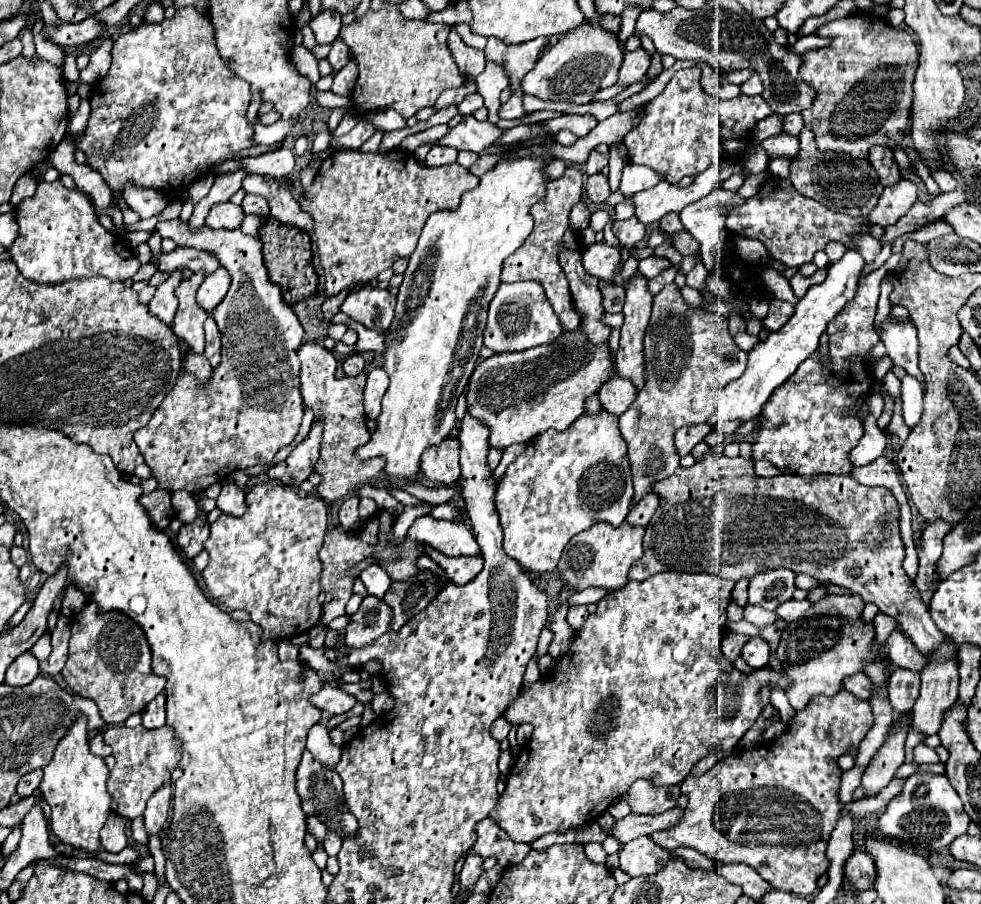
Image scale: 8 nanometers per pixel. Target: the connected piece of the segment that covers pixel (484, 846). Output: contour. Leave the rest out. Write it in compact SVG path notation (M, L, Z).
M489 817L477 823L475 833L477 843L473 851L483 859L495 857L501 867L509 867L523 861L525 855L531 851L527 843L513 843L507 833L503 833L503 829L499 829L499 825L495 825L495 821L491 821Z

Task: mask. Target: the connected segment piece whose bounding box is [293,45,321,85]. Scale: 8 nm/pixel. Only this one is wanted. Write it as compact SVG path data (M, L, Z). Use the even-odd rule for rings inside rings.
M297 45L293 49L293 63L297 65L297 71L303 73L305 77L309 77L309 81L315 85L319 81L319 67L317 67L317 59L311 55L309 49L305 49L303 45Z

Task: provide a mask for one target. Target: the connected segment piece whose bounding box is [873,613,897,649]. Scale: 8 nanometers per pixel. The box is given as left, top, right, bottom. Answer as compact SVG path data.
M879 613L875 619L873 619L873 625L875 625L875 631L877 631L877 643L881 649L885 649L885 643L887 643L887 637L893 633L893 629L897 627L895 619L885 615L885 613Z

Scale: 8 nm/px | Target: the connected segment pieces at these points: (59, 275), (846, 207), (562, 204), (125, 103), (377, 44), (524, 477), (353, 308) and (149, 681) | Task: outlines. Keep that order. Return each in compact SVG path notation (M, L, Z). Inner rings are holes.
M59 179L53 183L39 183L35 195L29 199L23 199L15 207L15 219L19 225L19 233L17 233L17 239L13 241L13 245L9 247L9 253L13 255L13 261L19 267L19 271L35 283L63 283L69 279L93 277L93 275L101 275L101 277L107 277L113 281L127 281L141 267L141 263L137 261L137 257L133 255L131 249L113 247L115 235L101 227L89 197L79 189L63 187Z
M803 129L799 133L799 141L801 149L791 163L791 175L789 175L793 187L801 195L815 199L829 209L847 213L851 217L867 217L883 193L883 185L873 165L867 159L845 157L843 153L835 153L831 149L829 151L817 149L815 135L811 133L811 129Z
M569 167L561 179L553 179L547 185L547 195L531 207L531 217L535 219L535 227L531 235L513 255L505 259L505 265L503 265L503 283L533 279L543 285L549 303L553 305L555 313L561 319L563 331L573 331L579 327L579 317L573 311L571 299L569 299L567 277L559 265L557 255L559 255L559 243L569 245L569 247L577 245L577 235L569 229L569 211L581 199L581 187L583 187L583 175L575 167Z
M183 7L171 19L165 19L165 21L155 23L155 25L143 23L139 29L129 31L125 35L119 35L117 41L113 43L111 69L109 69L105 79L101 79L99 83L93 85L89 101L91 101L91 117L89 117L85 135L83 135L81 141L77 141L75 137L71 137L71 139L87 155L87 165L93 167L95 171L99 171L103 175L105 183L113 191L123 191L125 183L129 179L133 179L133 183L139 185L139 187L153 187L153 189L165 191L171 199L177 199L187 191L187 187L191 185L193 179L199 179L199 177L207 175L213 169L215 163L219 163L221 159L225 159L227 155L231 155L235 151L253 147L253 129L251 129L251 125L247 123L247 117L245 117L245 111L249 107L249 85L247 85L247 81L239 79L227 65L223 65L223 59L219 57L219 51L215 47L213 25L207 17L203 17L199 11L195 11L195 7Z
M385 3L379 11L367 11L359 21L351 25L343 25L339 37L347 43L351 49L357 65L359 65L359 79L355 85L355 91L351 95L355 113L367 113L371 109L379 107L391 107L399 111L405 119L413 117L423 107L433 107L435 99L445 89L457 89L465 83L463 75L459 73L459 67L455 59L451 57L447 49L447 35L451 27L445 23L429 23L429 21L417 21L417 19L405 19L399 13L399 7L393 3Z
M601 409L599 415L591 417L589 413L587 415L581 415L567 431L545 431L537 437L533 437L525 451L507 467L507 473L503 475L503 479L499 481L499 489L497 489L497 497L495 497L495 505L497 505L497 511L499 511L499 517L501 517L501 525L503 525L503 533L505 533L505 539L503 539L503 549L505 553L515 559L517 563L521 563L527 571L533 571L533 573L551 573L555 571L557 563L559 563L559 557L565 549L565 545L571 541L573 535L589 529L591 525L595 525L597 521L605 521L605 523L611 523L611 525L621 525L629 513L629 507L631 507L631 501L633 501L633 481L631 481L631 469L629 469L629 457L627 457L627 443L623 441L621 433L619 433L619 417L613 415L613 413L605 413Z
M363 285L359 289L353 289L339 309L367 329L381 331L387 329L395 317L395 301L397 297L387 289Z
M87 603L81 613L71 621L71 641L69 641L69 661L63 669L63 677L75 695L87 697L97 703L99 713L107 725L125 723L129 715L141 713L149 701L153 701L165 689L165 677L157 677L151 671L151 649L141 631L141 627L119 611L109 611L99 615L95 603Z

